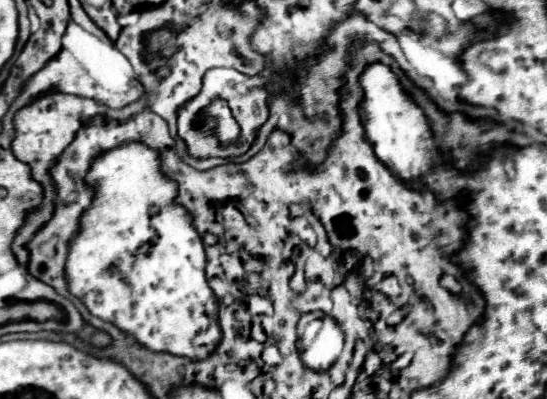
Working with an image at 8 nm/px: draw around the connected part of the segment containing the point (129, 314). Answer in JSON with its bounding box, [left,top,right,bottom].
[65,140,213,362]

